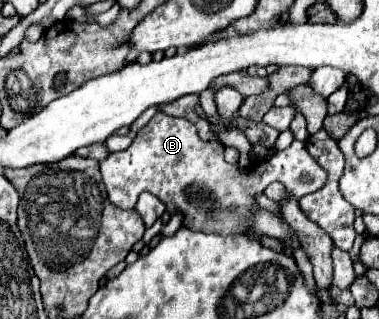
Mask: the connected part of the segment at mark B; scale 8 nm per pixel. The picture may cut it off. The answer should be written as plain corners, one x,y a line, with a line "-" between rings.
156,114
126,150
100,160
100,172
108,198
118,208
134,208
138,194
150,192
166,204
170,214
182,212
184,226
216,234
246,232
246,220
252,216
250,210
258,208
254,194
264,192
272,182
282,182
298,198
318,190
326,182
326,172
298,140
290,148
274,152
272,158
256,164
252,172
240,172
238,166
224,160
222,142
204,142
192,122
168,114

